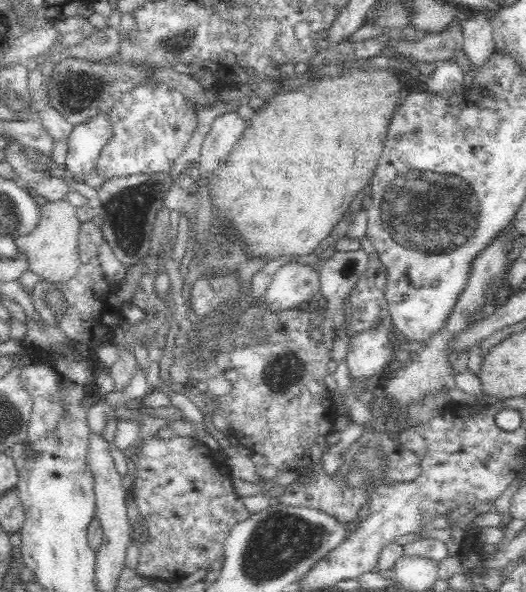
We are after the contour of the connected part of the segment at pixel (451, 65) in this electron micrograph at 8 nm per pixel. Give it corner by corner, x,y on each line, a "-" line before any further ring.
456,59
438,62
428,78
428,91
436,95
452,95
464,81
465,72

